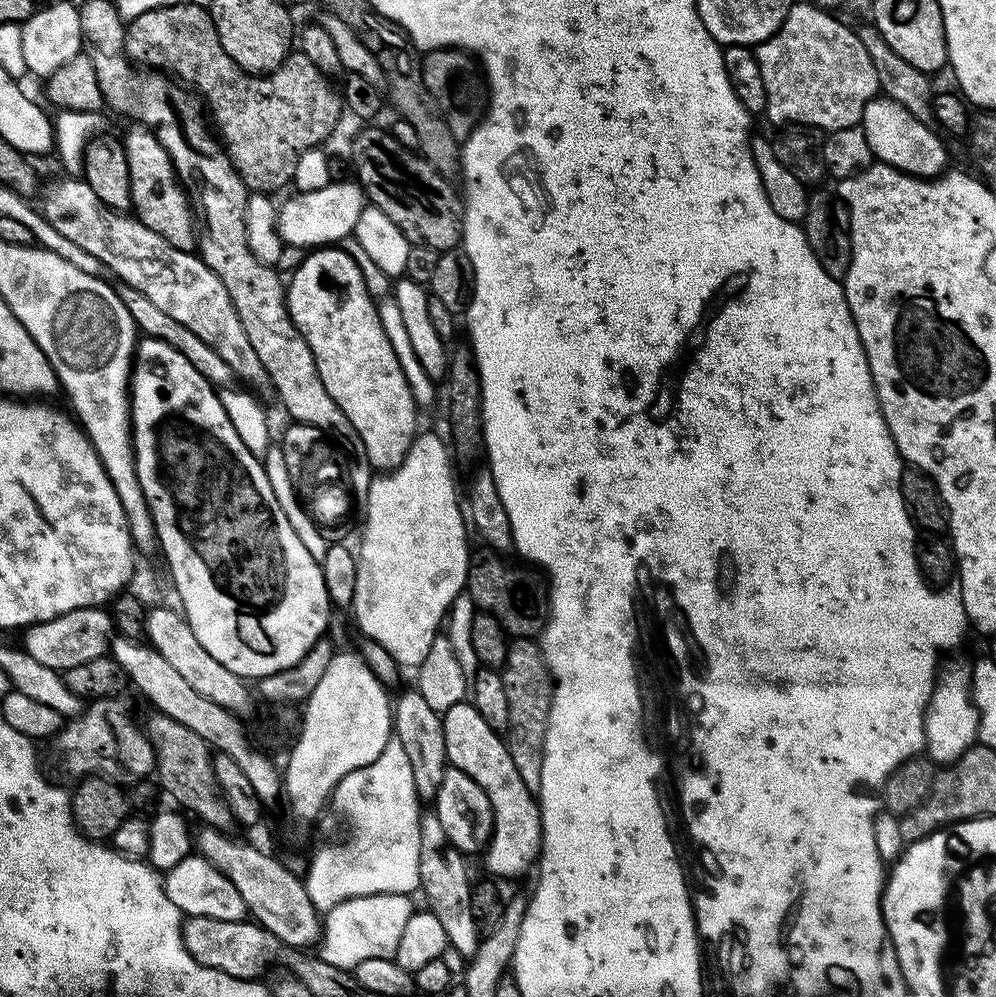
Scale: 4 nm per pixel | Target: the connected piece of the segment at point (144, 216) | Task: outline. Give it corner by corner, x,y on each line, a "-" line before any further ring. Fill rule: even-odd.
139,122
133,125
133,128
122,136
125,160
129,166
131,211
135,219
150,230
154,230
154,234
166,238
170,246
183,252
192,252
198,244
194,209
183,184
176,176
170,154
166,154
162,142
158,142
158,138
150,129

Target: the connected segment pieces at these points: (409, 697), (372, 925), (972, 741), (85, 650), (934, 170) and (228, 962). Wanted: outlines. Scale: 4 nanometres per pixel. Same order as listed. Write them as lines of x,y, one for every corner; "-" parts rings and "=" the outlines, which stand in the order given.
420,691
404,692
397,700
395,697
392,704
392,730
410,760
419,799
424,802
435,801
439,787
442,786
443,774
450,767
441,713
430,708
=
374,894
338,902
322,920
322,959
335,968
353,970
366,959
395,957
406,922
410,921
414,911
412,899
408,894
=
952,664
936,677
936,686
924,712
924,752
933,765
947,766
977,743
980,714
972,700
972,668
=
103,607
79,608
70,610
53,620
31,625
23,633
23,651
34,658
34,662
42,662
42,666
50,666
54,671
63,674
71,667
81,666
105,655
109,651
110,641
114,636
114,620
=
887,98
871,100
862,114
859,127
866,134
866,142
870,142
873,157
908,176
935,178
949,167
948,152
943,142
931,132
933,129
914,118
914,114
898,102
=
189,916
183,921
180,933
184,939
184,949
197,965
213,968
216,974
233,976
236,980
255,981
286,952
285,946
274,934
247,919
219,921
218,918

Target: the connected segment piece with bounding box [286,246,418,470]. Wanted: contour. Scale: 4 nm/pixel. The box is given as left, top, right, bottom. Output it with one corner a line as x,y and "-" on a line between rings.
317,247
305,255
308,257
297,266
292,281
289,279
286,284
288,313
314,354
318,378
322,378
326,394
334,398
342,414
350,418
350,426
358,430
358,438
362,438
369,465
373,469
380,468
376,470
391,470
403,462
412,441
418,435
418,405
406,382
406,374
402,374
398,354
394,354
394,346
390,346
390,338
386,338
386,330
382,330
380,309
377,301
372,301
372,296
368,293
364,272
356,265
355,258
340,248
342,247

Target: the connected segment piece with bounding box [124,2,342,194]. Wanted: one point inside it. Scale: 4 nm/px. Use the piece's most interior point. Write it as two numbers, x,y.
267,122

